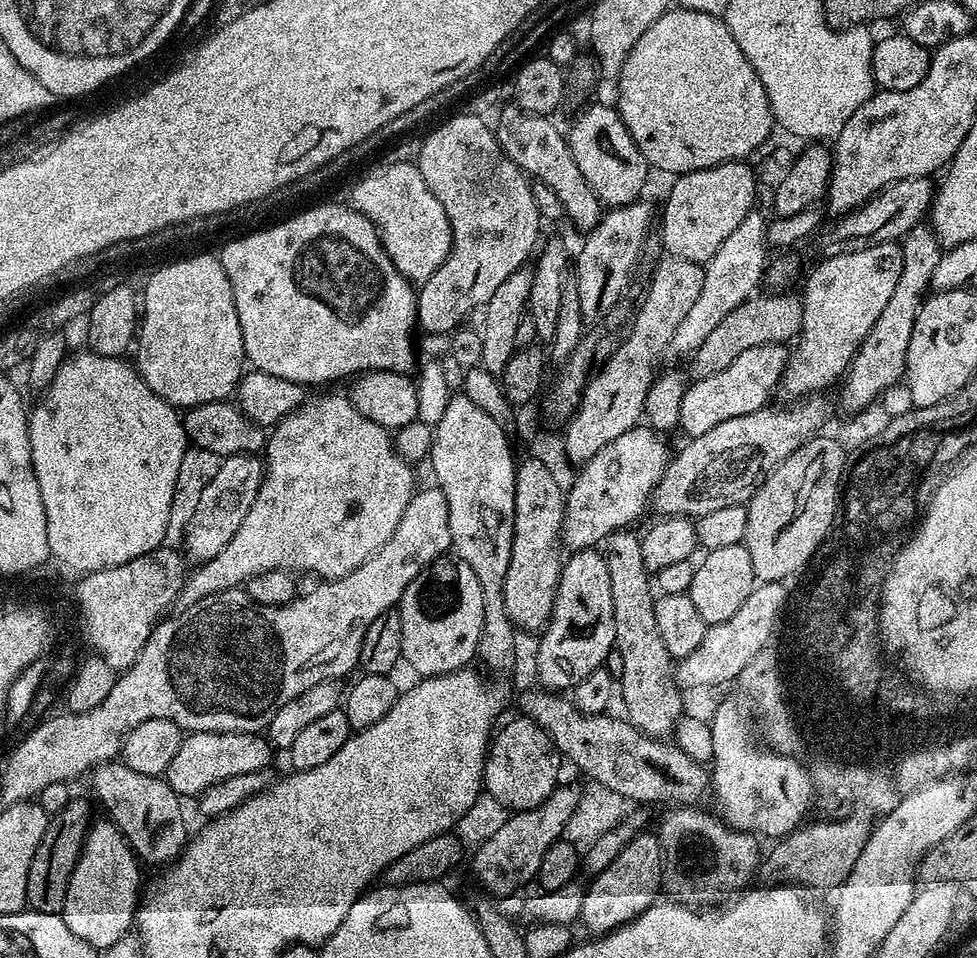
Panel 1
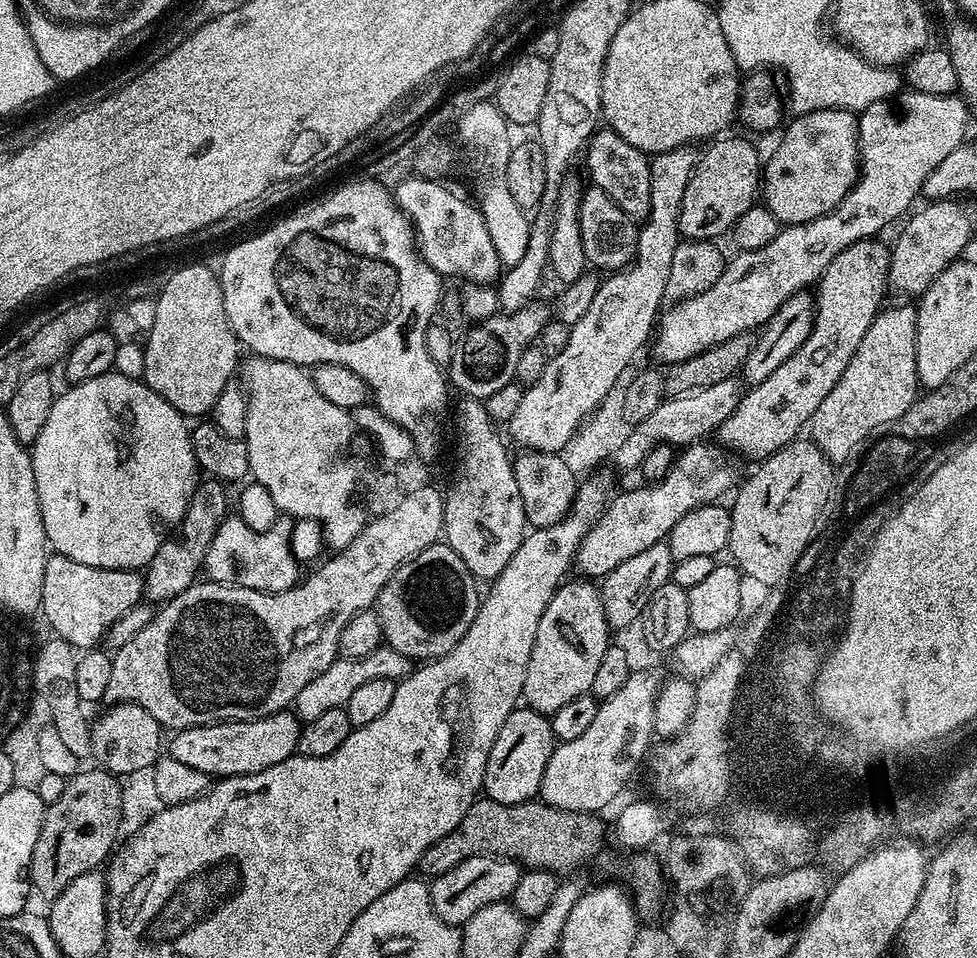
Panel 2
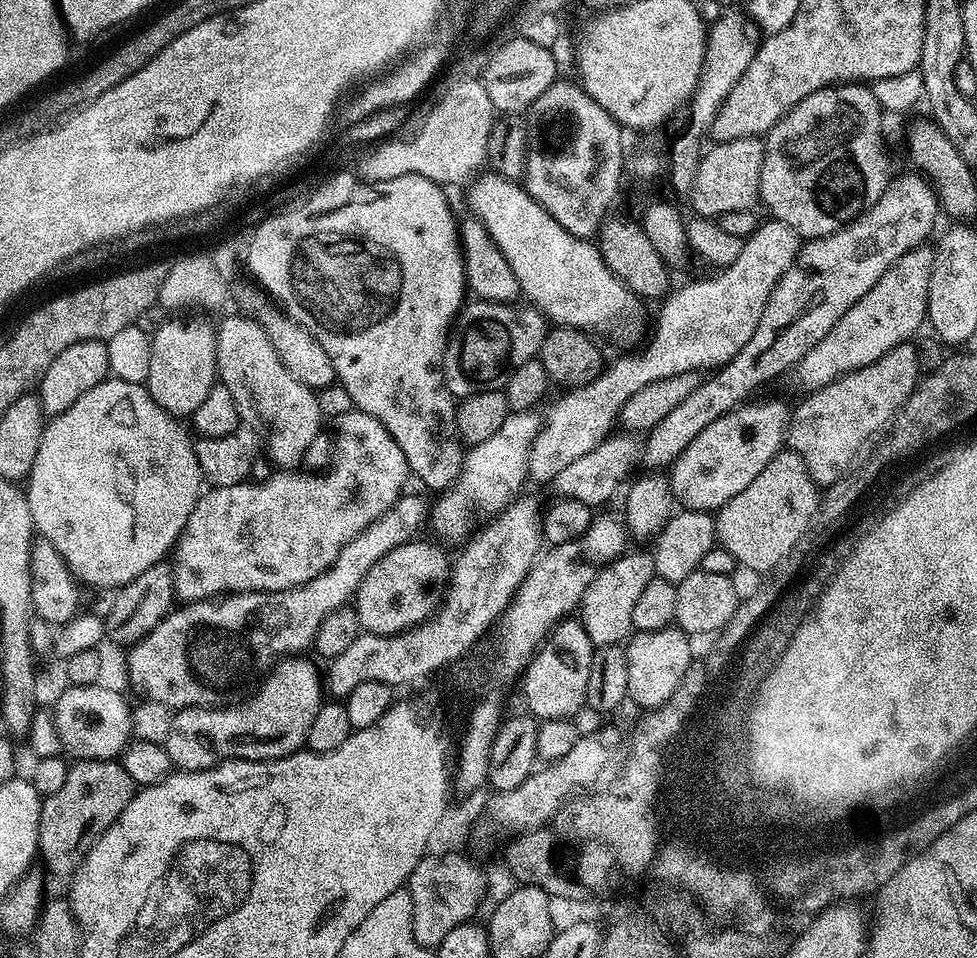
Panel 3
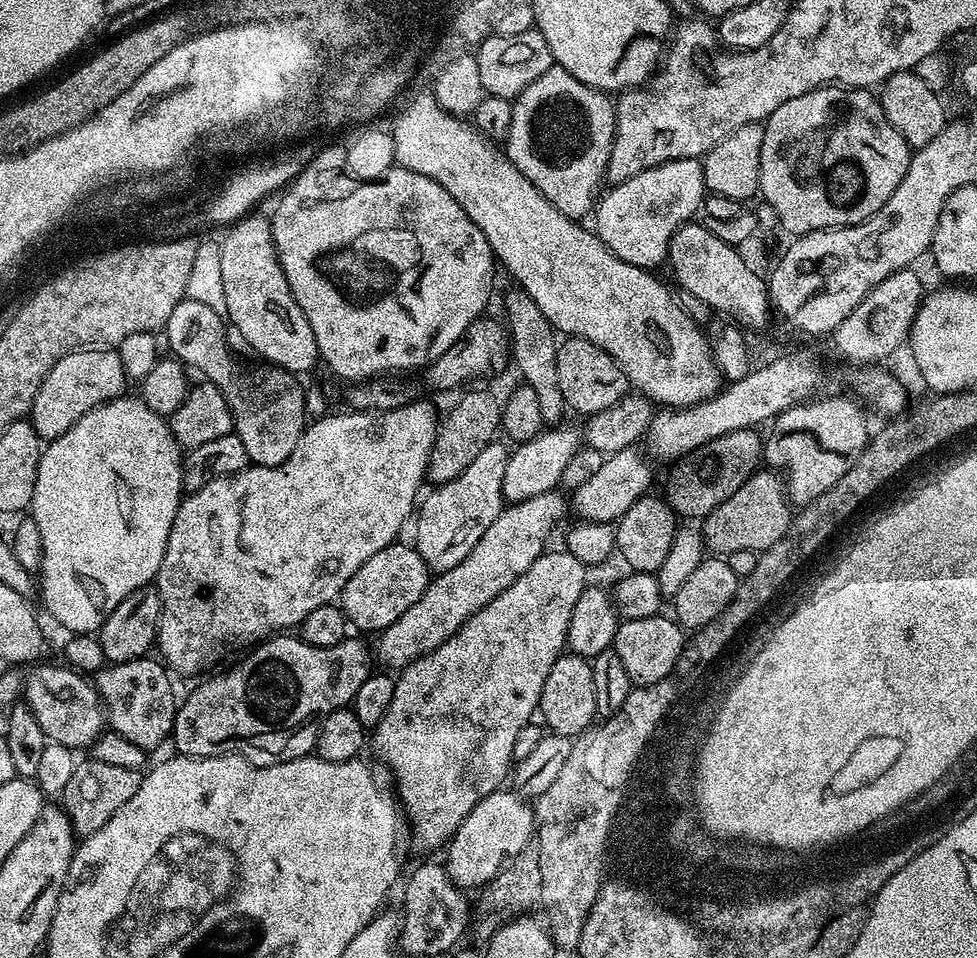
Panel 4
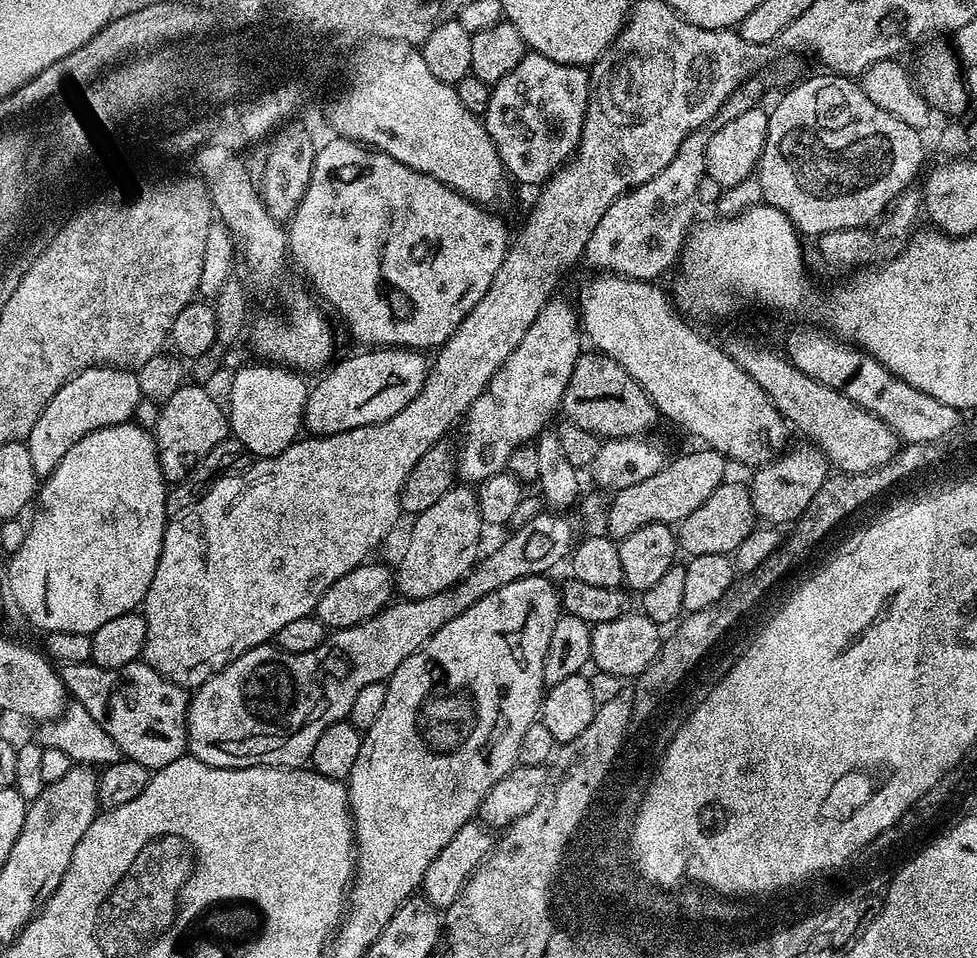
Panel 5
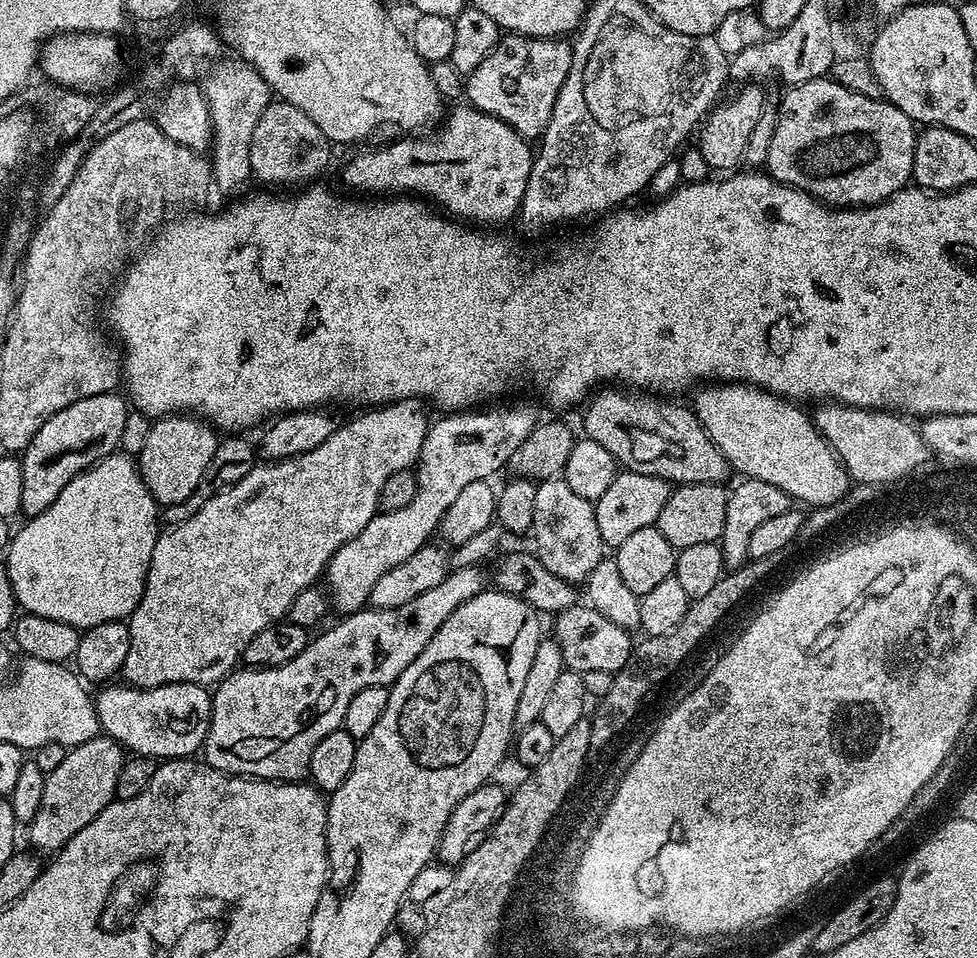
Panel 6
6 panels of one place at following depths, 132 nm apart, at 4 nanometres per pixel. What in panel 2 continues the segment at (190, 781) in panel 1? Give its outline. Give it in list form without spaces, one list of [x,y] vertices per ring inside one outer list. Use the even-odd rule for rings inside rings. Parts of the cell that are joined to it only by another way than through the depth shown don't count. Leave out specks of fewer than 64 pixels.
[[[285,710],[257,720],[225,720],[222,724],[203,724],[193,728],[181,728],[173,735],[176,737],[172,740],[170,755],[178,758],[178,762],[183,762],[186,766],[194,766],[194,770],[202,770],[210,778],[254,774],[294,755],[301,727],[301,721],[295,711]]]

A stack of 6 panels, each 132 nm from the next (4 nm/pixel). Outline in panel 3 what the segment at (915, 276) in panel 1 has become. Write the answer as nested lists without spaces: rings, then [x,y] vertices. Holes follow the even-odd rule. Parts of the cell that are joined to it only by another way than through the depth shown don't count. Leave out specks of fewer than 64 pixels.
[[[909,342],[894,346],[878,362],[870,366],[862,366],[850,374],[840,376],[834,382],[822,386],[817,392],[807,393],[800,405],[791,409],[792,422],[788,426],[786,444],[791,451],[797,452],[806,462],[806,470],[817,485],[829,486],[838,479],[851,465],[856,455],[862,452],[863,444],[868,436],[872,436],[883,424],[892,420],[902,405],[908,401],[910,394],[916,389],[921,379],[920,356],[916,353],[915,343]]]

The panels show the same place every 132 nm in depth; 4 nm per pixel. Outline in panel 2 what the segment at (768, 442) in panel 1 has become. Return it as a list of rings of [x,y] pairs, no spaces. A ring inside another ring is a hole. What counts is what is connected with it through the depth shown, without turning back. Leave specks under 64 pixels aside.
[[[697,442],[685,447],[677,455],[671,470],[660,481],[644,486],[648,488],[632,488],[617,496],[615,493],[609,499],[604,513],[588,531],[586,538],[582,538],[576,552],[574,568],[580,571],[577,573],[581,577],[608,576],[610,570],[614,570],[614,566],[622,566],[626,558],[634,558],[634,554],[642,554],[642,550],[650,550],[650,546],[661,543],[670,530],[674,530],[674,522],[678,522],[678,518],[683,518],[690,514],[690,510],[703,504],[717,503],[724,498],[720,496],[727,497],[737,487],[733,457],[723,447],[708,443],[712,442]]]

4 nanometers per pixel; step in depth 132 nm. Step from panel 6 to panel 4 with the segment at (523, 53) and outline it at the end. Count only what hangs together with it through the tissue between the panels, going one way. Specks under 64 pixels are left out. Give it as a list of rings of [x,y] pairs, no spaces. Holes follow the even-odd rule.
[[[553,66],[550,70],[546,70],[546,74],[542,74],[542,78],[530,82],[530,86],[526,86],[526,90],[522,90],[522,94],[512,101],[512,117],[510,118],[510,134],[506,141],[506,155],[514,166],[518,166],[518,170],[522,170],[522,174],[526,178],[530,178],[530,182],[534,187],[536,187],[559,212],[566,214],[571,220],[577,222],[583,221],[585,219],[583,216],[586,215],[588,211],[591,213],[593,209],[597,207],[598,195],[596,196],[596,191],[599,190],[600,183],[605,183],[608,174],[608,163],[610,162],[612,154],[612,144],[615,143],[615,141],[616,109],[613,101],[610,99],[609,93],[599,92],[597,88],[591,88],[582,82],[578,82],[578,78],[574,78],[574,74],[570,74],[565,68]]]

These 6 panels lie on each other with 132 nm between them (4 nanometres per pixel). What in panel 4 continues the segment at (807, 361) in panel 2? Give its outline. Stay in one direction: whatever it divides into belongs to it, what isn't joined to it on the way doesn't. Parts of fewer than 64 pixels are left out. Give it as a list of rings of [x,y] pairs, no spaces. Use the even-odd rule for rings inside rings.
[[[743,428],[722,438],[714,438],[714,442],[702,446],[696,452],[689,452],[673,467],[676,469],[672,472],[672,481],[666,493],[672,509],[681,517],[703,518],[719,504],[726,502],[726,498],[730,498],[730,494],[734,494],[734,490],[738,490],[738,486],[742,486],[742,482],[746,482],[761,463],[762,436],[758,433],[751,428]]]

